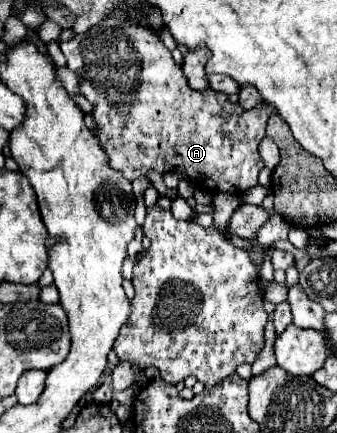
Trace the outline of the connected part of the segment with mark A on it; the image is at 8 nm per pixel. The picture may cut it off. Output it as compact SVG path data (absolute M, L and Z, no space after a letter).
M107 18L87 32L61 42L61 50L67 58L67 68L79 76L79 92L93 104L93 134L107 152L111 168L121 172L127 180L147 178L151 170L167 174L179 168L193 186L209 192L241 194L257 186L257 174L265 168L257 146L265 138L265 124L273 112L271 104L245 110L211 88L189 88L181 66L175 64L159 36L153 30L129 24L121 18Z

